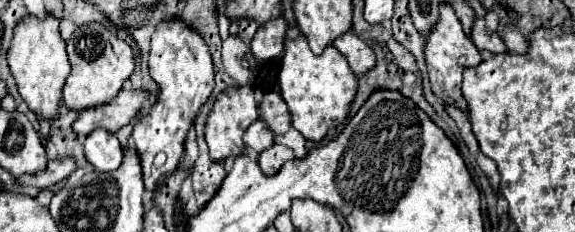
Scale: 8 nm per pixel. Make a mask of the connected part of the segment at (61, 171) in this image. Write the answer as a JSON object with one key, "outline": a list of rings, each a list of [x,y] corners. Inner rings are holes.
{"outline":[[[64,155],[64,157],[56,157],[48,163],[48,169],[42,171],[42,175],[24,175],[22,179],[18,179],[22,185],[30,185],[30,187],[40,187],[40,189],[46,189],[46,187],[52,187],[56,185],[58,181],[62,181],[64,177],[68,177],[72,171],[76,169],[76,161],[74,157],[70,155]]]}

